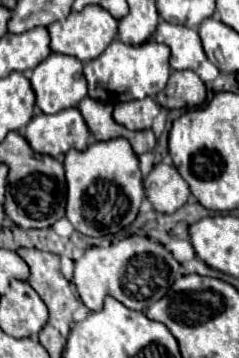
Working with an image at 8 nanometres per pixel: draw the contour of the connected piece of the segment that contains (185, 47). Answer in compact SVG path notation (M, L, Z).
M160 22L154 34L154 40L166 44L172 50L170 66L174 70L196 70L200 62L206 60L200 36L192 28Z

